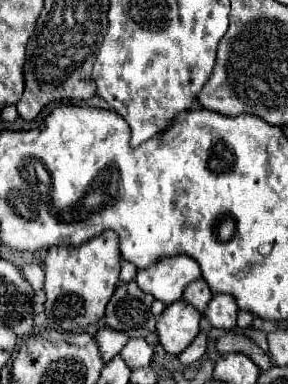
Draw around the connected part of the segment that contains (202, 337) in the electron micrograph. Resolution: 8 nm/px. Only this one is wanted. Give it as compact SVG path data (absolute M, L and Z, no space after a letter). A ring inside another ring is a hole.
M202 332L202 334L198 334L198 336L194 338L194 342L192 342L184 352L180 352L176 358L178 358L178 362L180 362L180 364L190 366L192 362L200 360L204 352L206 352L206 334Z

